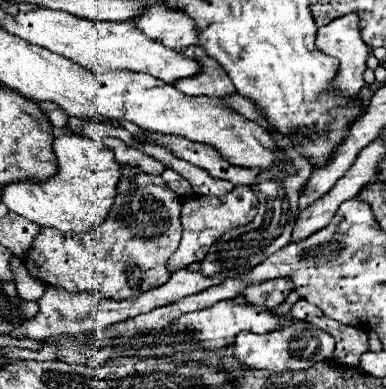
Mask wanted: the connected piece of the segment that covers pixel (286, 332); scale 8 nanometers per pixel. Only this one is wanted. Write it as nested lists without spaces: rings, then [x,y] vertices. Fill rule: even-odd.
[[[292,321],[264,335],[242,331],[234,339],[234,357],[250,369],[270,369],[270,371],[304,369],[312,367],[312,363],[318,363],[320,359],[330,359],[332,351],[334,351],[332,335],[328,335],[326,331],[308,321]]]

